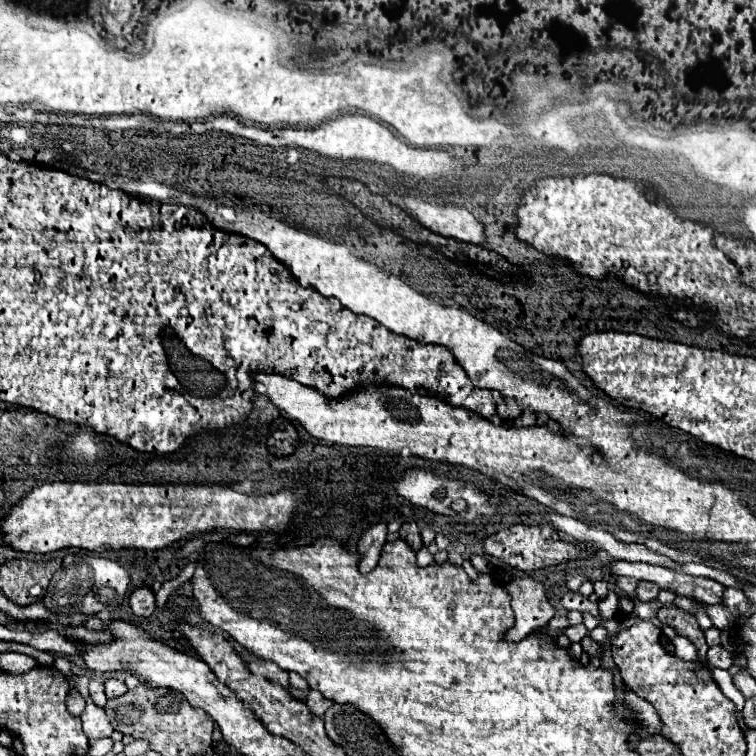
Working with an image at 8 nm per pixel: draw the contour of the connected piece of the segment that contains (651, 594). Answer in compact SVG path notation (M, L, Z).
M641 582L639 588L637 588L637 598L647 602L647 600L655 600L657 594L659 594L661 588L657 588L655 584L649 584L649 582Z

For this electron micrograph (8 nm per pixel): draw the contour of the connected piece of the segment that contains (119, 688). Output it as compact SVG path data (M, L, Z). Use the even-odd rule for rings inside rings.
M109 678L105 682L105 694L107 698L115 698L115 696L121 696L127 692L127 686L121 682L121 680L115 680L115 678Z

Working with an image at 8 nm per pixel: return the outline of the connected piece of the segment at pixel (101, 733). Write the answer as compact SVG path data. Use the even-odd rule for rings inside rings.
M87 700L87 708L81 714L83 720L83 732L87 734L89 740L95 738L107 738L113 734L113 726L109 724L109 718L105 716L105 710L95 706L91 700Z

